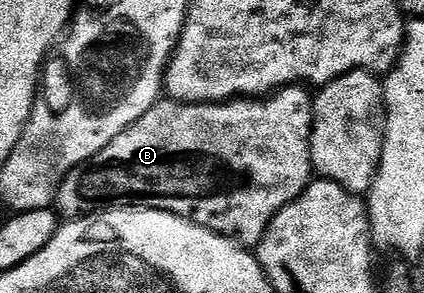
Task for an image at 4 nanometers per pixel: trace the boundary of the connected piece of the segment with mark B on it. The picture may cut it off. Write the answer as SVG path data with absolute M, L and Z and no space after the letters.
M302 84L288 85L262 99L209 105L160 99L113 143L79 165L61 183L53 205L64 222L108 209L156 209L177 215L244 247L258 247L272 219L306 191L313 180L313 97Z

